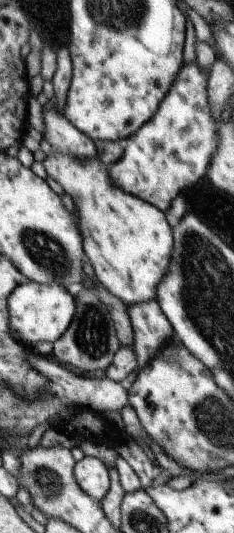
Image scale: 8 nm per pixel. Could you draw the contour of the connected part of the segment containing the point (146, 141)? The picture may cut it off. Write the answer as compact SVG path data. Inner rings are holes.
M198 62L184 63L170 92L162 98L156 114L142 128L122 141L122 158L107 166L110 182L165 212L182 188L205 180L207 166L218 150L218 124L210 112L206 96L208 72Z

